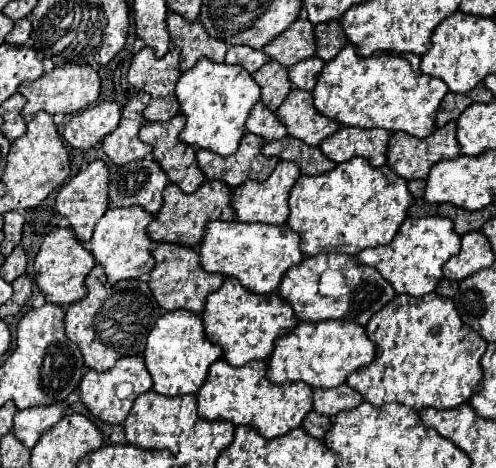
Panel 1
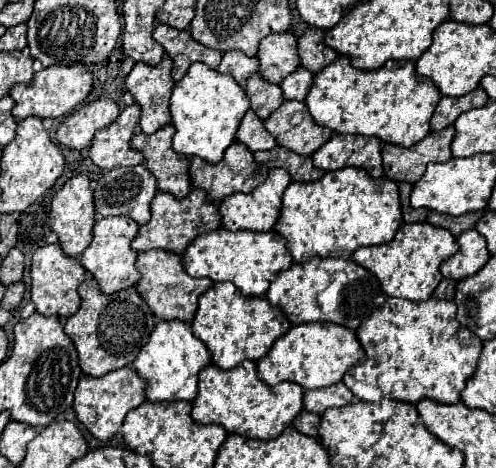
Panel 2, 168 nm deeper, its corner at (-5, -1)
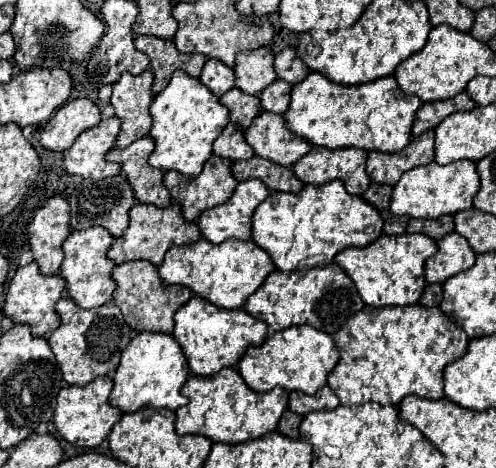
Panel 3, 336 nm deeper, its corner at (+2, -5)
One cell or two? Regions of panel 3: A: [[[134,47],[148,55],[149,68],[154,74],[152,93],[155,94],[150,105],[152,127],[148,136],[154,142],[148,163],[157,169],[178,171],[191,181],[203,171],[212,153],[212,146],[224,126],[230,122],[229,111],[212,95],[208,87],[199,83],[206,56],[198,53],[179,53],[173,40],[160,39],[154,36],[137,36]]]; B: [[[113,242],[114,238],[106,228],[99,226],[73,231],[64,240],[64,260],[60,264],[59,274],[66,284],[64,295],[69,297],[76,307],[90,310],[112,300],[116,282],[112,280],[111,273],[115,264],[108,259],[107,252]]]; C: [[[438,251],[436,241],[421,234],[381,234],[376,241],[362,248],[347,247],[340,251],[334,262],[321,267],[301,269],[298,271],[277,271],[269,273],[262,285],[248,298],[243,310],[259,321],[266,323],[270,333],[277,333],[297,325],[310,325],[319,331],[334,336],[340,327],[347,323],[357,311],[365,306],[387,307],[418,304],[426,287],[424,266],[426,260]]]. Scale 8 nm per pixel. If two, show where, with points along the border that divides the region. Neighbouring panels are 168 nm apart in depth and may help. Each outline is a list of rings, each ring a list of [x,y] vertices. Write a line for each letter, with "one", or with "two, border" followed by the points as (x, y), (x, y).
A: two, border (196, 78), (183, 70), (177, 69), (169, 78), (167, 85), (155, 94)
B: one
C: two, border (334, 262), (352, 281), (365, 305)

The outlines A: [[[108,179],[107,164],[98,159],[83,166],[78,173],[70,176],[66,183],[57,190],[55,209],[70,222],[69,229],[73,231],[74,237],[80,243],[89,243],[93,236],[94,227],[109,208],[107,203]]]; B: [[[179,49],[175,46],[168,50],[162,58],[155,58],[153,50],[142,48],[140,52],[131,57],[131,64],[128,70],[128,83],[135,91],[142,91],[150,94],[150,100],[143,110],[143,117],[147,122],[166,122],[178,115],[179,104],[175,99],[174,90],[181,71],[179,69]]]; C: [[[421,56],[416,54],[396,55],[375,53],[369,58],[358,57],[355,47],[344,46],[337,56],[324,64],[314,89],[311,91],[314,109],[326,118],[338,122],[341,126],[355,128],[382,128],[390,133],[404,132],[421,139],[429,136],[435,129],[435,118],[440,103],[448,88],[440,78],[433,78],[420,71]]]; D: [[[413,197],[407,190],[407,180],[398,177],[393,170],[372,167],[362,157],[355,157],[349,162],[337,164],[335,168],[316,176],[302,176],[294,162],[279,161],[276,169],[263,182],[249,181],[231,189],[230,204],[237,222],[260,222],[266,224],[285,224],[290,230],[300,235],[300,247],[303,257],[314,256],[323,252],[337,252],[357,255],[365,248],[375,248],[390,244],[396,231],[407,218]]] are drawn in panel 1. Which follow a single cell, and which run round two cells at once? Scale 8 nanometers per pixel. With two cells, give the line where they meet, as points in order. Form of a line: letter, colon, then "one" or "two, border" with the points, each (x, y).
A: one
B: one
C: one
D: two, border (301, 175), (289, 190), (287, 200), (289, 212), (285, 223)

